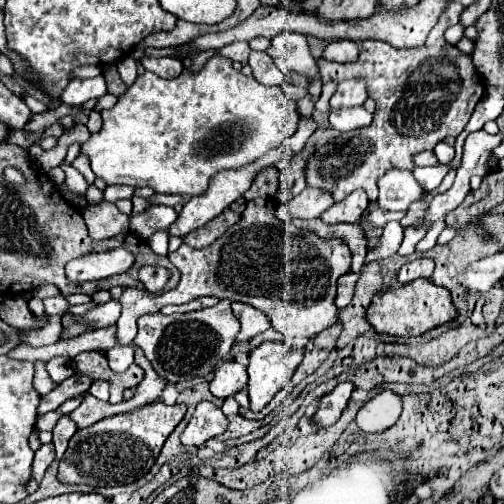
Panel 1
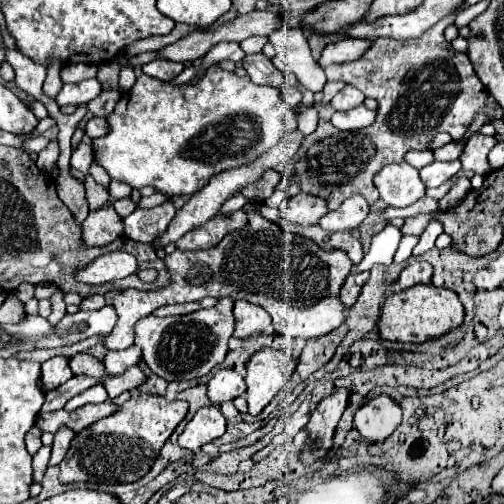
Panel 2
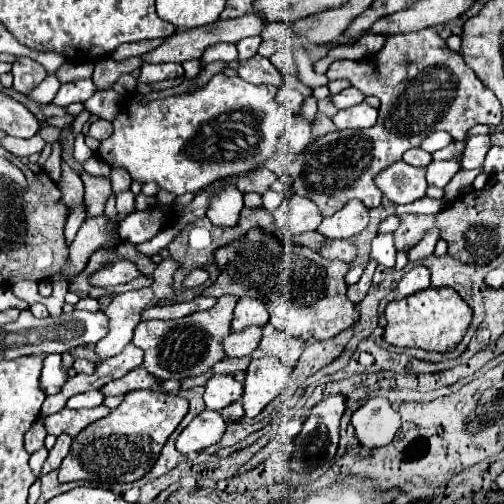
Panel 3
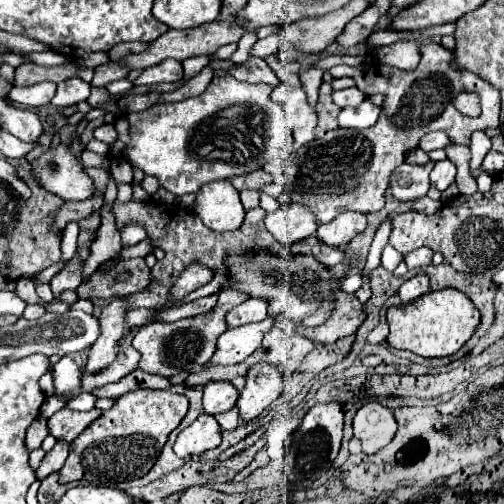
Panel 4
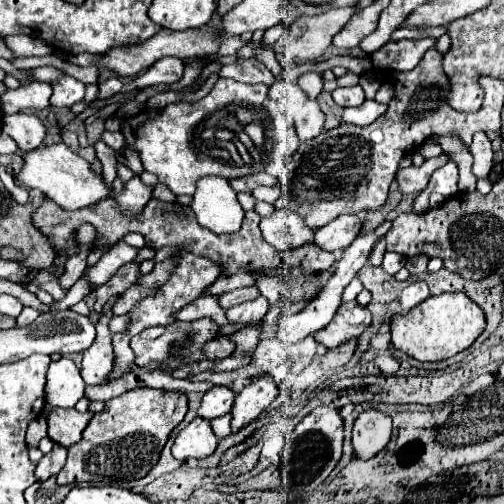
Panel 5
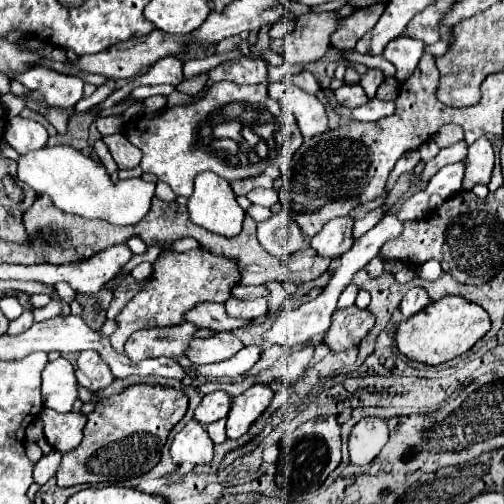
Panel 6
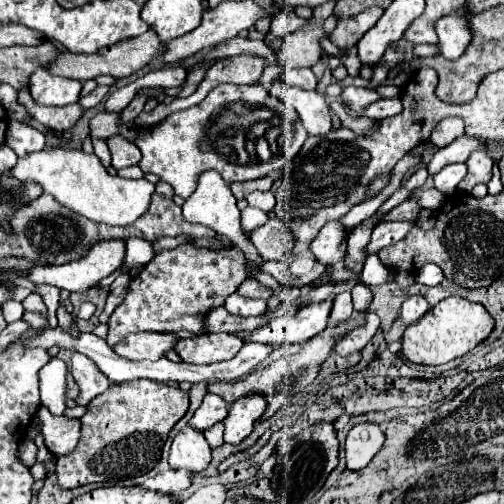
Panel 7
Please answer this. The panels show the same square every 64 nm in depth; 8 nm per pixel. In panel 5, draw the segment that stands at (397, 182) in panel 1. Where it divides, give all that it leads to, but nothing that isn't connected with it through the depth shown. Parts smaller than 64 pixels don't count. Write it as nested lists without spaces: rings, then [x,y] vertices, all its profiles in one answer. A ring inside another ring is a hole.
[[[442,152],[438,158],[426,160],[420,168],[410,166],[410,168],[398,170],[396,180],[398,180],[398,184],[400,184],[402,194],[404,194],[404,196],[420,194],[420,192],[426,188],[426,184],[428,184],[428,180],[430,180],[432,172],[434,172],[436,168],[440,168],[440,166],[442,166],[444,162],[448,162],[448,160],[450,160],[450,156],[448,156],[446,152]]]

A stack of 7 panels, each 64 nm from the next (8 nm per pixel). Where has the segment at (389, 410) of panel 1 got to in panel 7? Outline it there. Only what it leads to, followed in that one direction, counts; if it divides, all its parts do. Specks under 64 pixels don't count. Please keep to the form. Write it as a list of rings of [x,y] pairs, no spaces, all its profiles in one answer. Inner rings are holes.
[[[356,424],[346,436],[346,468],[362,470],[384,444],[384,430],[378,424]]]

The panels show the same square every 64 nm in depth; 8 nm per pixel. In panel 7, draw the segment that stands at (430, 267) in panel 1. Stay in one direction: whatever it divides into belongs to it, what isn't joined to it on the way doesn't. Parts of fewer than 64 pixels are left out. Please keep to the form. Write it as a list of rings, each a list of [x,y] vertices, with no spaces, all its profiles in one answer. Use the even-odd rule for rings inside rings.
[[[408,296],[402,304],[400,318],[404,326],[410,326],[410,324],[416,324],[428,310],[430,310],[430,304],[426,302],[424,296]]]

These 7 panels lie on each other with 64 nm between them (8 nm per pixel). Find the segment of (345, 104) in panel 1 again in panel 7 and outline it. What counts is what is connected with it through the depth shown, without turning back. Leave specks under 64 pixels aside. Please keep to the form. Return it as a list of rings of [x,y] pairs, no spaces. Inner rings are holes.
[[[348,86],[342,92],[342,102],[354,110],[356,114],[364,112],[364,108],[368,108],[370,104],[374,104],[378,98],[382,98],[376,90],[368,90],[368,88],[356,88],[356,86]]]

